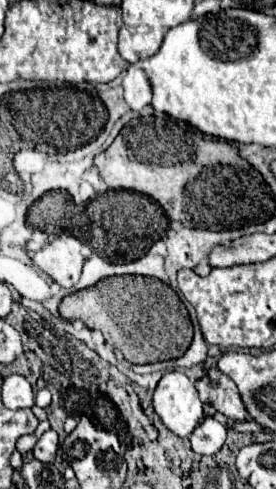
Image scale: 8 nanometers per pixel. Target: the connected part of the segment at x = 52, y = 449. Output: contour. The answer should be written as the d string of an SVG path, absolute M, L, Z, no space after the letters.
M48 430L48 432L44 432L44 436L36 442L32 454L34 454L36 460L48 464L48 462L54 462L56 450L58 450L58 432L56 432L56 430Z

